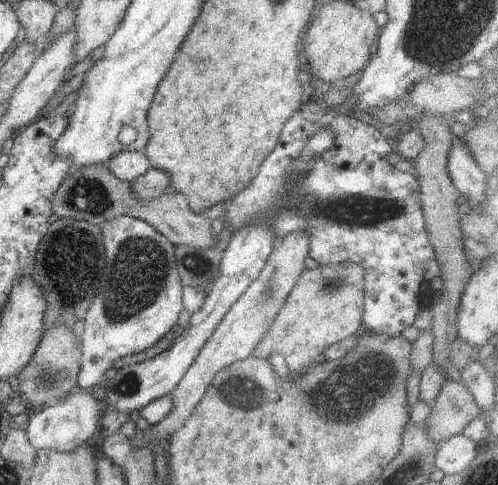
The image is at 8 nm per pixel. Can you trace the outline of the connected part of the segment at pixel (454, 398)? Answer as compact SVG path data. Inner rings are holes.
M454 375L443 382L440 394L431 407L426 419L427 432L438 444L454 435L462 435L464 428L482 413L472 393Z

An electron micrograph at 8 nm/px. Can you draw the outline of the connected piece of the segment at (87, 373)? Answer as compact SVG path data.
M128 215L101 224L103 243L106 246L106 266L100 274L98 294L86 311L84 331L80 340L81 364L78 387L86 389L103 381L106 371L125 356L138 354L163 339L178 322L183 305L183 284L178 274L175 246L161 232L146 221Z

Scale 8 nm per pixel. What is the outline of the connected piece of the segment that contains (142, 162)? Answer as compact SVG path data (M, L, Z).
M122 151L105 162L106 168L120 180L132 183L151 166L148 157L140 151Z

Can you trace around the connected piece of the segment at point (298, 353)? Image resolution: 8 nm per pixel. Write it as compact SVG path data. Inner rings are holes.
M350 261L319 265L315 269L305 268L286 304L276 315L272 330L259 342L252 355L268 358L270 354L278 352L286 358L286 364L292 372L300 372L329 346L360 334L365 307L365 274L362 267Z

